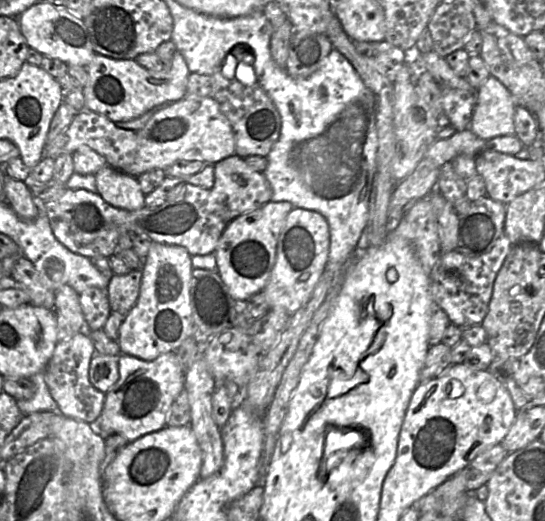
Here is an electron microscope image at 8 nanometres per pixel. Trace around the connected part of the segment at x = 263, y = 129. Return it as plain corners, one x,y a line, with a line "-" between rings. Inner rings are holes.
228,54
220,69
211,75
212,91
221,112
230,122
235,136
235,154
245,158
248,156
266,157
277,142
281,131
281,117
273,101
256,82
246,85
236,77
236,64
232,54

